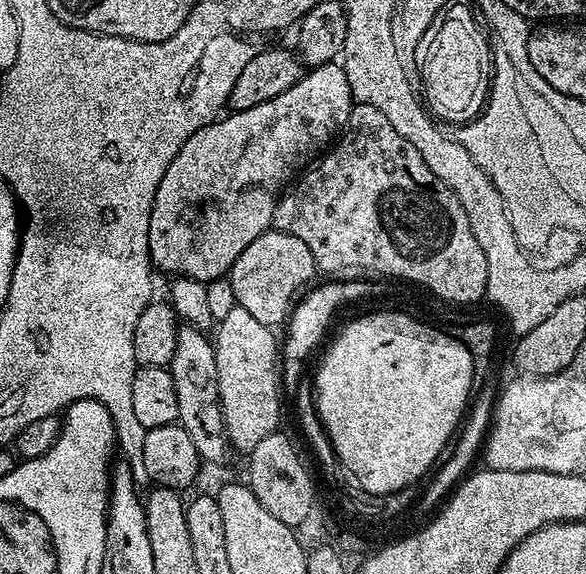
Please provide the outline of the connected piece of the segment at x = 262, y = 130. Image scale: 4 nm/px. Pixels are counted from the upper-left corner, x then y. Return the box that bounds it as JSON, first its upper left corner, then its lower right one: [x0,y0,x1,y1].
[149,64,352,283]

